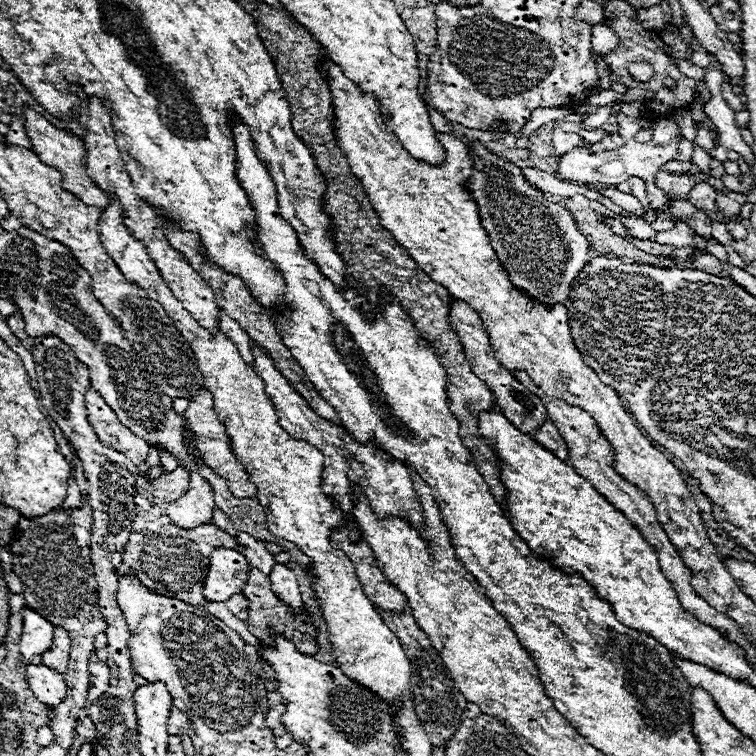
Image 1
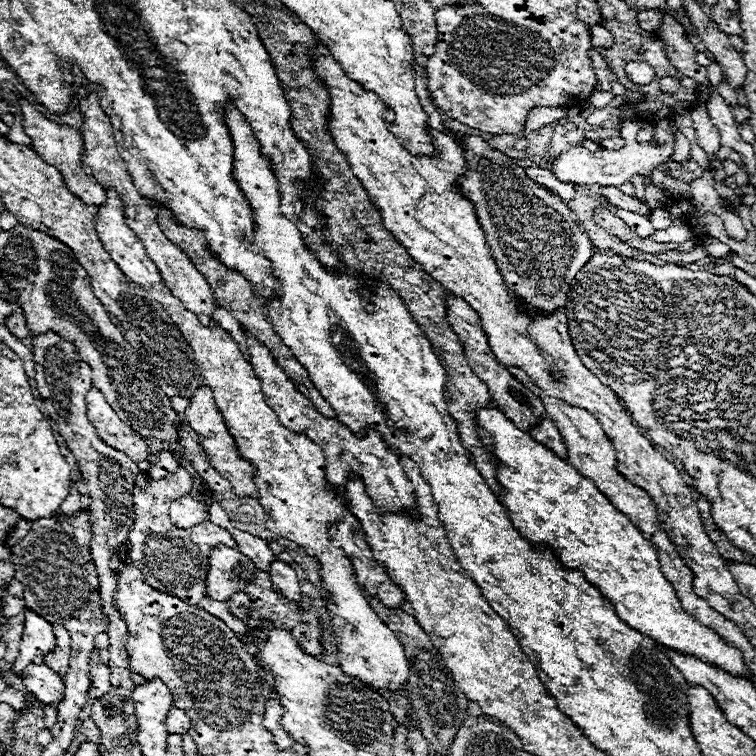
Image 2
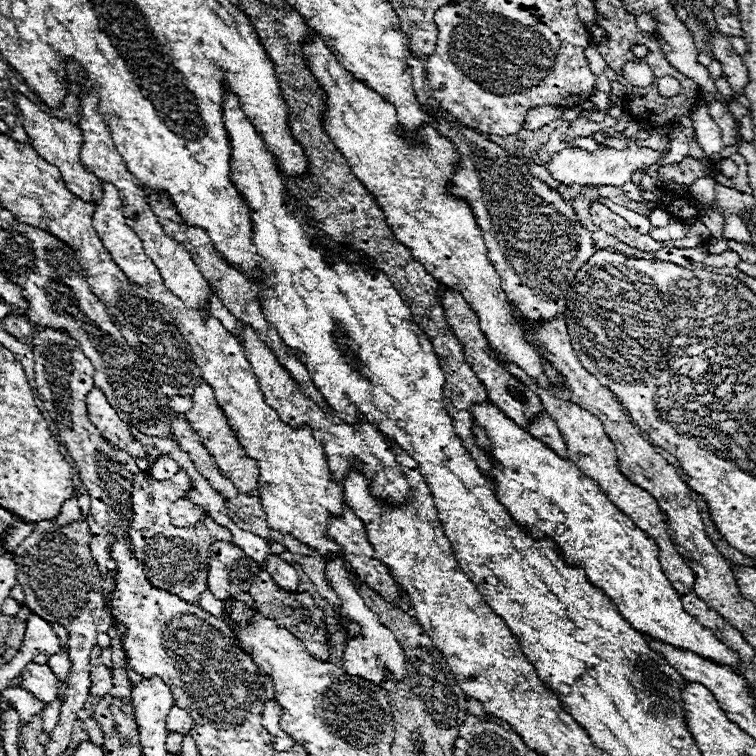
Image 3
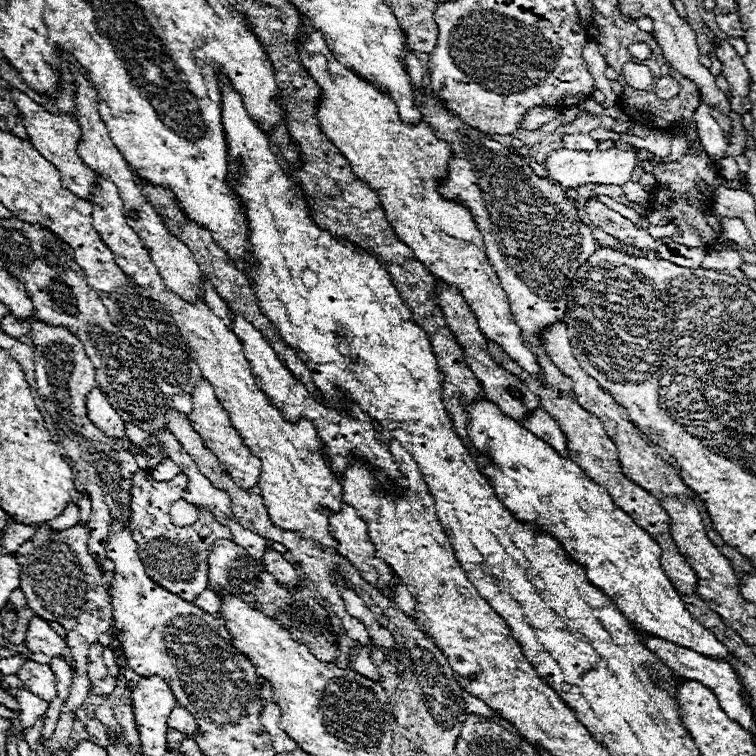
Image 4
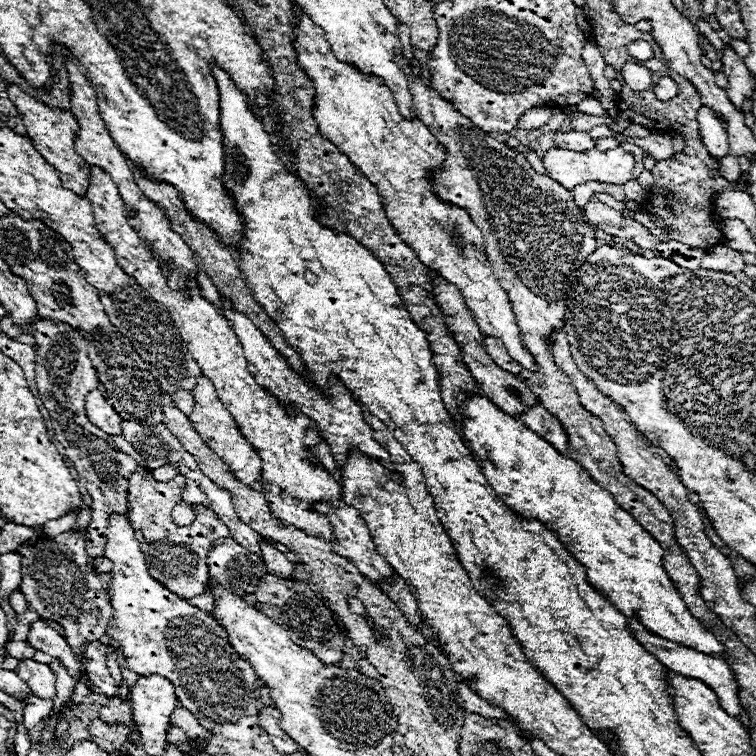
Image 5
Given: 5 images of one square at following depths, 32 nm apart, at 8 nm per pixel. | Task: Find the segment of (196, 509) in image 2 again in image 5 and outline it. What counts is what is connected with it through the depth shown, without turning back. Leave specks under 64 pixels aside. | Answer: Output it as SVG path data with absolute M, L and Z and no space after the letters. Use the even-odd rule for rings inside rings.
M180 502L172 510L172 518L174 518L174 524L178 524L178 526L190 526L194 522L196 514L194 514L194 510L192 510L190 504Z

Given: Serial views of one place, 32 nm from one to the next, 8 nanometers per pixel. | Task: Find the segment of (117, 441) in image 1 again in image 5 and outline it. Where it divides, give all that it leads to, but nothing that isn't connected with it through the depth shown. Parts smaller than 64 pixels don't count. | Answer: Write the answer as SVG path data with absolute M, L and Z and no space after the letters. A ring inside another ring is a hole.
M90 392L90 396L86 396L86 414L90 416L90 422L98 428L102 428L106 434L120 434L122 426L120 426L120 416L114 412L114 408L110 406L110 402L98 392Z

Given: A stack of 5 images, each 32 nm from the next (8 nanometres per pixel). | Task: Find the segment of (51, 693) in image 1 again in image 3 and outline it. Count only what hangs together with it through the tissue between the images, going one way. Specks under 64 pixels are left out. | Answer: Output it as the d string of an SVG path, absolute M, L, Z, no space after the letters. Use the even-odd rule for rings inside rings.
M26 664L26 668L20 674L20 680L28 692L36 694L36 698L40 698L46 704L58 696L58 680L46 664Z

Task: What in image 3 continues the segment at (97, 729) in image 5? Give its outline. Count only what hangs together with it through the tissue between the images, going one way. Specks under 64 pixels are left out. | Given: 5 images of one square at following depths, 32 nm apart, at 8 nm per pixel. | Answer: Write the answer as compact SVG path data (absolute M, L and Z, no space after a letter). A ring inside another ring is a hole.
M88 718L88 720L84 720L84 732L90 736L90 742L94 742L94 744L98 744L98 746L102 746L104 744L104 734L102 734L102 728L94 722L94 718Z

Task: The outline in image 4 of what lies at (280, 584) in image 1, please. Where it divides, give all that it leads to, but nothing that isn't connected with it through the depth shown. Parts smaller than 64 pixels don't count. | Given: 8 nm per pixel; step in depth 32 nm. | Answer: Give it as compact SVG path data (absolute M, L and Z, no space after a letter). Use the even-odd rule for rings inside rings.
M268 548L268 550L264 552L264 564L266 564L266 570L276 576L278 582L288 584L288 586L296 586L296 584L298 584L296 568L294 568L280 552Z

